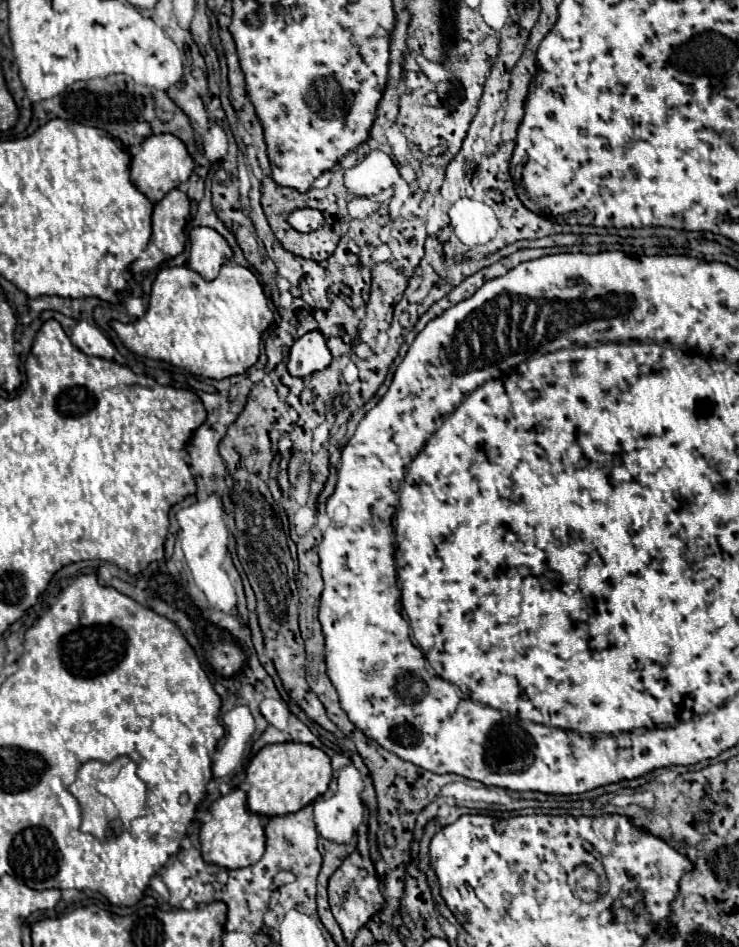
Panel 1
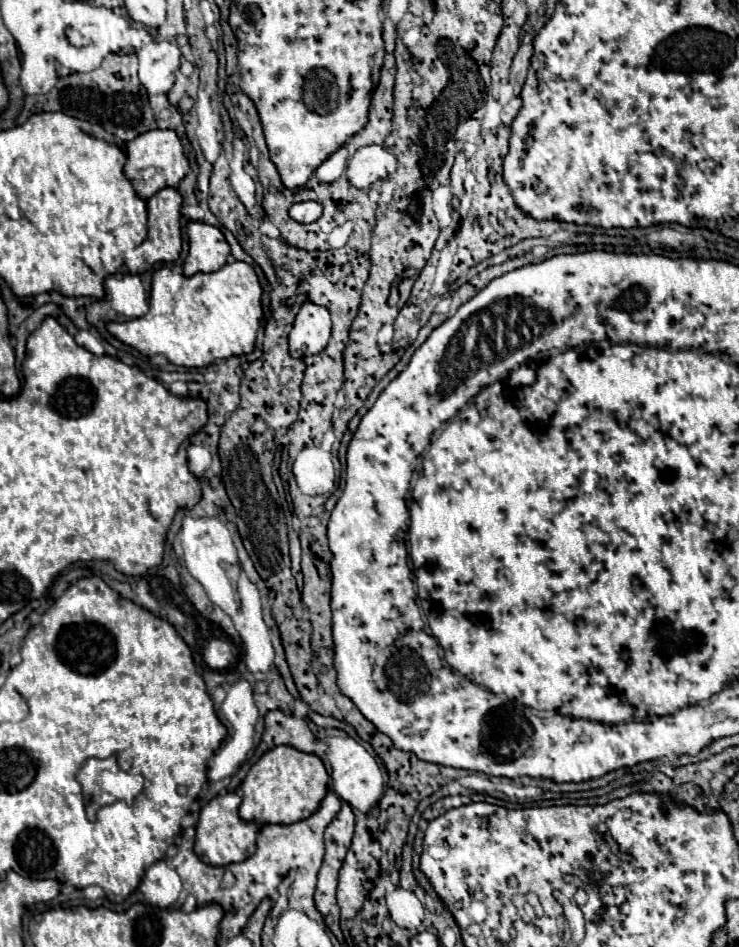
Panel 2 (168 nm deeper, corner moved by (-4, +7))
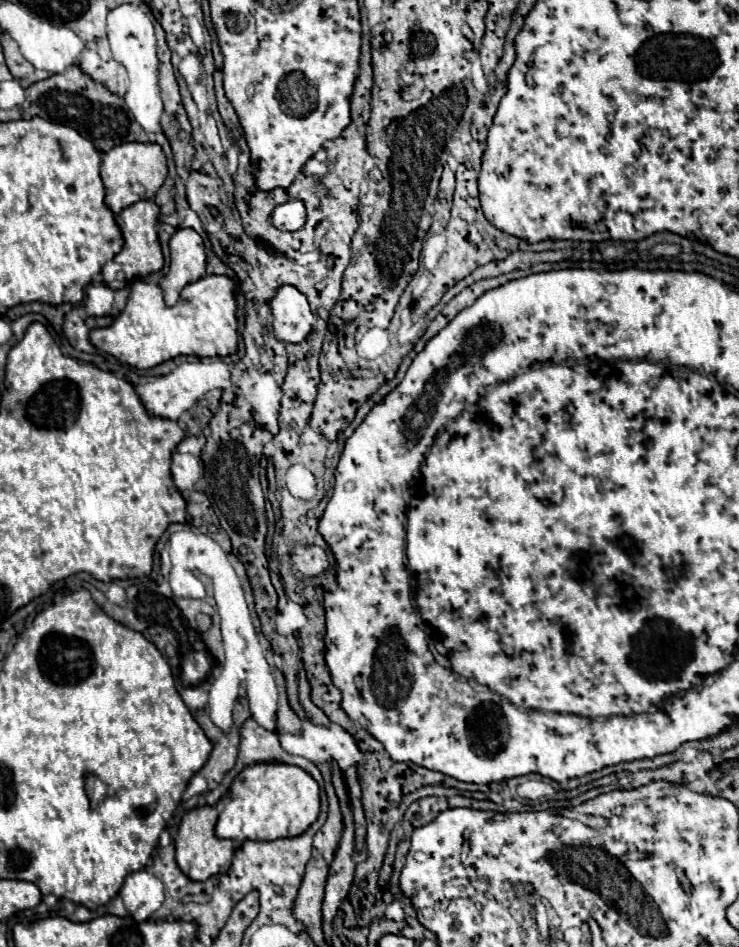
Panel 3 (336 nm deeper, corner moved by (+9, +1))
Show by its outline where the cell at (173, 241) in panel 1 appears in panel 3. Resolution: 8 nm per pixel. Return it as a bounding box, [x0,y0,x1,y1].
[102,200,164,290]

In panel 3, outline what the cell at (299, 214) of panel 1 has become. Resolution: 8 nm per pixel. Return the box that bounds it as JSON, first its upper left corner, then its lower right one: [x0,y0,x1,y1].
[272,200,306,232]

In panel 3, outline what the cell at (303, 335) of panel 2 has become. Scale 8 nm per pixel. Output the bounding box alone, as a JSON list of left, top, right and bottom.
[268,284,314,342]

